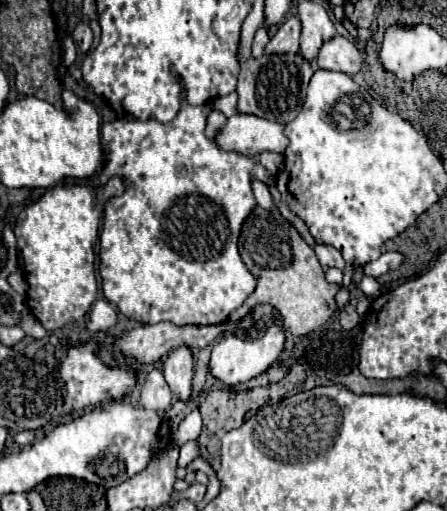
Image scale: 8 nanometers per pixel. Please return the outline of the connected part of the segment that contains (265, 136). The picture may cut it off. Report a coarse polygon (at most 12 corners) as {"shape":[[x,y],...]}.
{"shape":[[240,112],[214,142],[258,158],[288,146],[282,124]]}

